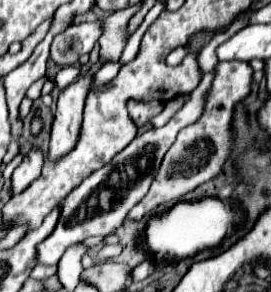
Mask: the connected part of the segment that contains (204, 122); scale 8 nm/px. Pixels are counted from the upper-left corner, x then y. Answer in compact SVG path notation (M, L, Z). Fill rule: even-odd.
M218 62L216 64L214 80L206 94L202 116L196 120L196 124L180 130L176 142L166 152L148 194L130 210L132 220L140 220L142 216L146 216L150 210L154 210L156 206L164 202L178 200L186 192L212 180L222 170L222 164L228 158L232 148L232 132L230 132L232 110L236 102L248 96L250 80L252 80L252 68L248 62Z

